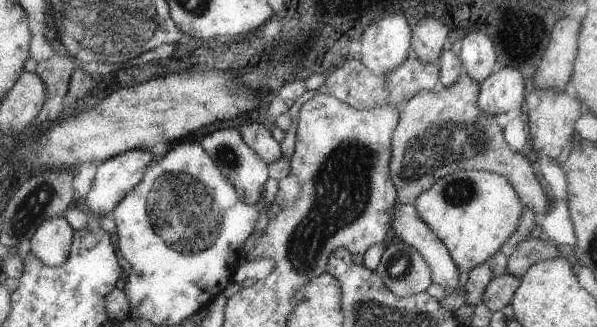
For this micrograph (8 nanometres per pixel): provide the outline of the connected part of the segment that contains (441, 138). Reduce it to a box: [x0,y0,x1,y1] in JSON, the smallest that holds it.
[391,76,551,215]

